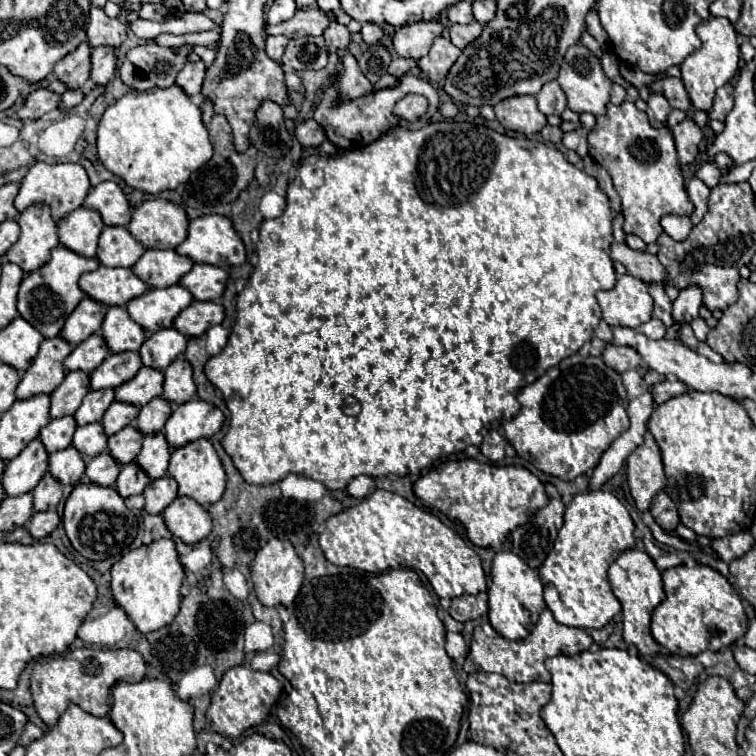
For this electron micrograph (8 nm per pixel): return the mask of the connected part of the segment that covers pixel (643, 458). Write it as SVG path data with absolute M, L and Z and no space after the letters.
M645 433L645 443L629 455L627 481L631 495L641 511L647 511L653 497L665 487L667 477L663 471L661 449L651 433Z

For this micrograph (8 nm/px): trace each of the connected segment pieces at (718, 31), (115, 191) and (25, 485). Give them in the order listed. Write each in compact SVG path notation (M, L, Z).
M711 17L697 25L697 37L701 39L701 49L691 53L683 63L681 63L681 79L685 85L685 91L691 99L693 109L699 111L711 111L715 91L729 83L733 75L739 69L739 43L737 43L737 33L733 25L725 17Z
M105 181L97 187L91 187L83 201L83 207L95 209L103 217L105 225L129 225L131 221L129 201L121 187L113 181Z
M33 439L15 459L11 459L3 471L1 485L5 495L19 497L29 493L41 477L47 473L47 451L39 439Z

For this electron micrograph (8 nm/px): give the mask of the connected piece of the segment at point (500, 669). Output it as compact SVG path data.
M543 609L531 635L523 641L509 641L509 639L501 637L489 623L475 627L471 649L469 649L469 655L465 659L463 669L467 673L477 673L477 671L499 673L499 675L505 675L509 681L517 681L517 683L531 683L531 681L549 683L551 675L545 669L545 659L557 657L561 653L563 655L577 655L581 651L591 649L591 645L593 645L593 639L585 629L561 625L553 619L553 613L549 609Z

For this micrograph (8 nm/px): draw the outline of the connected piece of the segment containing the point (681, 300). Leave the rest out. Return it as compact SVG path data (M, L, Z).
M691 285L691 287L687 287L687 289L683 289L683 291L679 293L679 297L677 297L675 303L673 303L673 319L675 319L675 323L673 323L671 327L667 327L665 339L671 339L671 341L679 339L679 329L681 329L681 325L683 325L683 323L691 323L691 321L699 315L701 301L703 301L701 291L699 291L699 287L695 287L695 285Z

